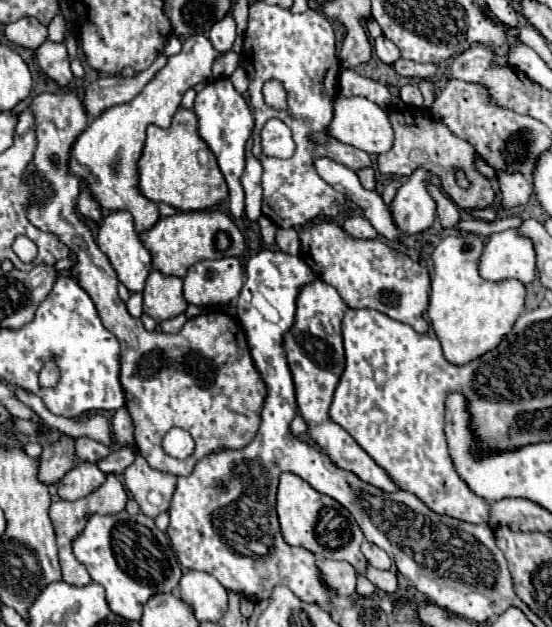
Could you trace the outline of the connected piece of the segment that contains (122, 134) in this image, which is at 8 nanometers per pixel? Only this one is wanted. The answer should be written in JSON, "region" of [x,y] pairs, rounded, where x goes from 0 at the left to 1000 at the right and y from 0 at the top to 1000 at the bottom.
{"region":[[[342,57],[332,67],[328,83],[303,93],[299,108],[292,108],[292,115],[284,115],[284,121],[277,121],[277,128],[266,131],[255,150],[248,150],[237,163],[212,166],[190,175],[154,204],[154,211],[147,211],[147,217],[129,236],[129,278],[139,278],[147,287],[158,287],[161,303],[187,332],[201,338],[237,338],[248,373],[270,367],[288,351],[284,325],[263,316],[248,300],[248,255],[255,252],[255,236],[263,233],[263,204],[270,198],[303,204],[313,191],[313,182],[324,175],[332,150],[361,131],[386,128],[382,105],[386,96],[393,96],[393,89],[400,89],[400,83],[386,77],[375,57]]]}

